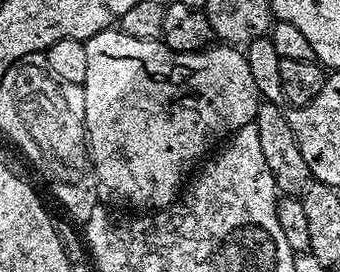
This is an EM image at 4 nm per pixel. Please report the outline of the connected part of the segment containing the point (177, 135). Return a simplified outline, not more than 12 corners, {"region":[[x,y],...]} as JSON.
{"region":[[91,37],[105,202],[167,207],[262,98],[239,48],[116,57]]}

